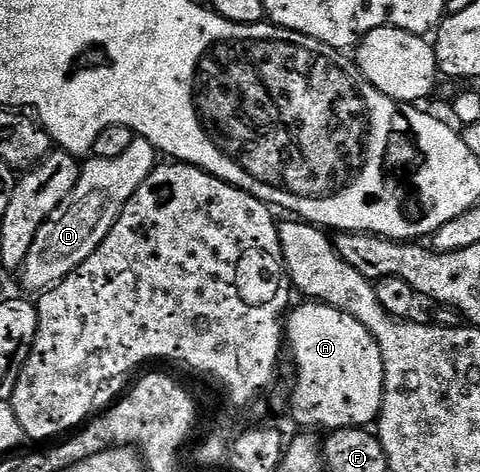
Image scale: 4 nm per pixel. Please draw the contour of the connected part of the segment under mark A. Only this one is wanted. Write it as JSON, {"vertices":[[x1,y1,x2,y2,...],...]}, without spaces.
{"vertices":[[307,300,302,304,304,306,297,307,298,305,296,305,285,318,285,342,289,347,289,354,291,350,292,360,295,361,295,391,290,391,289,394,289,411,291,410,292,416,303,425,300,427,318,428,320,431,324,430,323,432,340,430,346,426,370,427,378,419,379,410,383,407,383,357,377,340,367,331,365,324,361,324,356,318,349,316,343,310,338,310,318,300]]}

